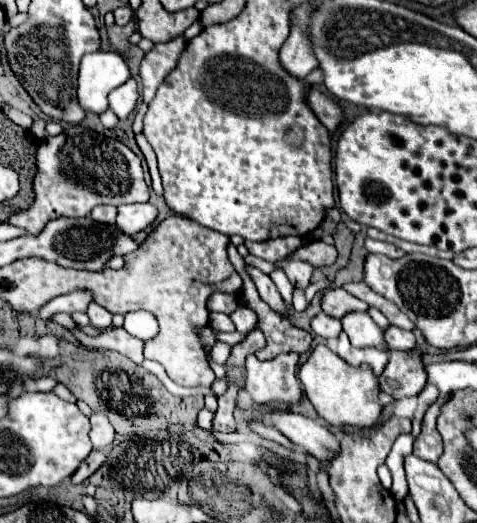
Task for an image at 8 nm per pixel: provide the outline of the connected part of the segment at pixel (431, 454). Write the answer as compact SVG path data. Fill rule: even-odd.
M440 396L426 412L422 418L422 430L414 442L414 454L422 460L436 462L442 454L442 436L436 430L436 416L440 414L440 404L448 400L450 396Z

